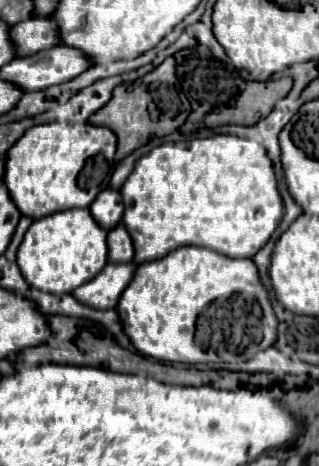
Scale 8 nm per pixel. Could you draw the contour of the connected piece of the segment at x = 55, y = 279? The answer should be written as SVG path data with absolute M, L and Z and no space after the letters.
M87 208L63 210L35 220L17 250L17 264L25 282L51 294L69 294L95 278L107 264L107 232L97 226Z

